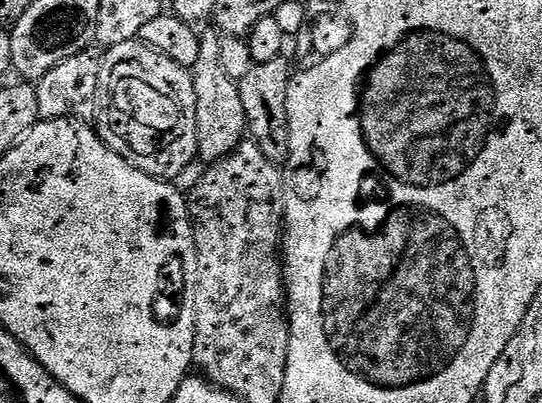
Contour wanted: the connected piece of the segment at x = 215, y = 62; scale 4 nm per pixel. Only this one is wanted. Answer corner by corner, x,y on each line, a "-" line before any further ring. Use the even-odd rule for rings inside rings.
216,32
200,34
199,57
191,66
197,96
197,151
209,163
224,160
247,137
245,132
245,101
238,82
223,71
219,63
221,37

